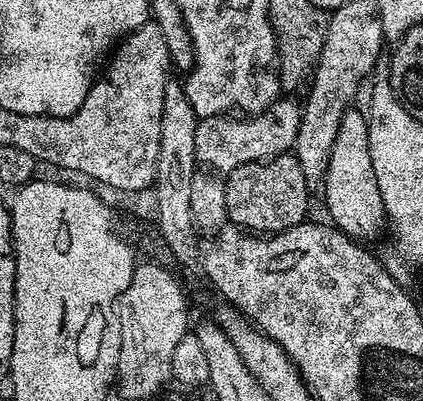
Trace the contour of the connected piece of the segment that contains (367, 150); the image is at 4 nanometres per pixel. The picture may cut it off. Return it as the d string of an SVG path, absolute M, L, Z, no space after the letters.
M357 109L344 113L340 121L340 133L332 144L332 157L328 157L328 173L324 180L326 211L329 222L343 231L349 239L367 241L374 239L387 226L386 210L378 184L378 172L374 169L372 127Z

